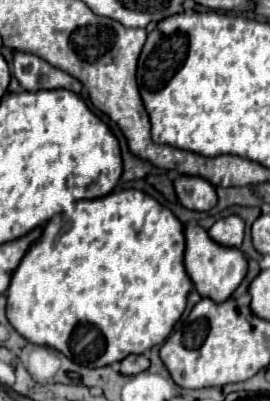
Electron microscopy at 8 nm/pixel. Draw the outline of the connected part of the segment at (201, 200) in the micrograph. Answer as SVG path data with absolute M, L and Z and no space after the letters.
M177 176L175 182L175 192L179 202L187 208L187 210L211 210L217 204L217 194L215 188L197 176Z

